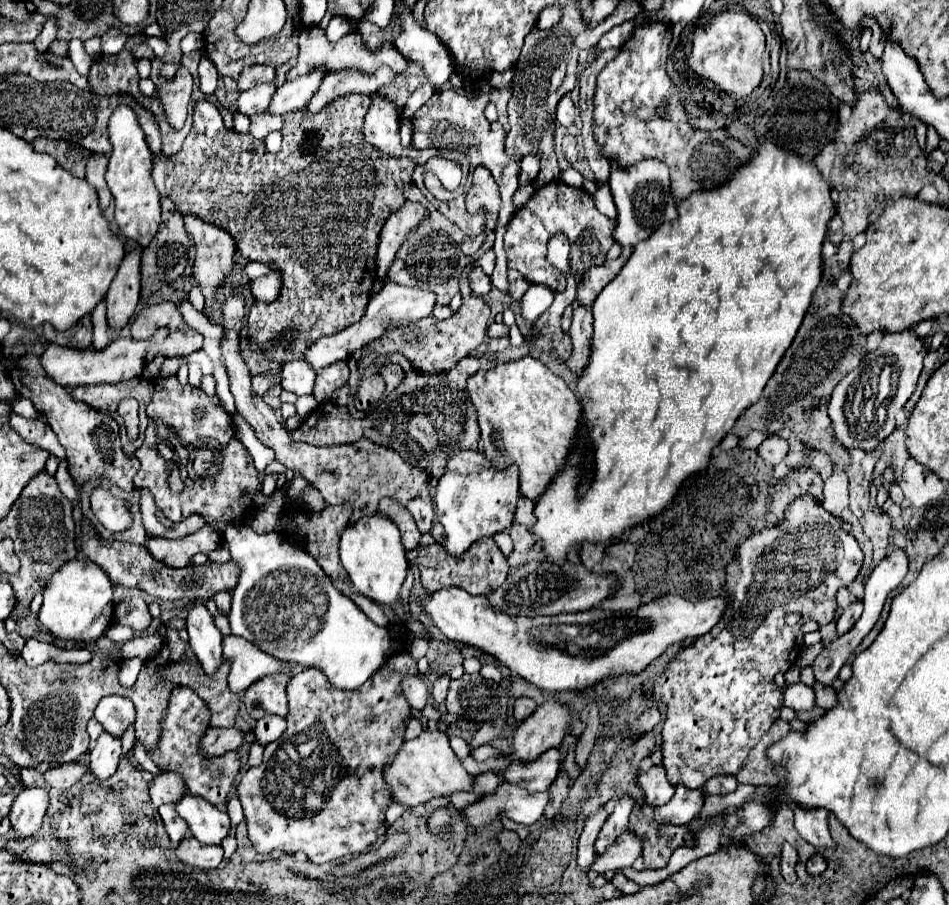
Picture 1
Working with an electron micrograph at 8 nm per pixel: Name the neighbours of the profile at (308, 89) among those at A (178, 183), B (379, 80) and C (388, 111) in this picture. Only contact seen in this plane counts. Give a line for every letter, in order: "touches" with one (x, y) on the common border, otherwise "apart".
A: touches (292, 111)
B: touches (316, 90)
C: apart

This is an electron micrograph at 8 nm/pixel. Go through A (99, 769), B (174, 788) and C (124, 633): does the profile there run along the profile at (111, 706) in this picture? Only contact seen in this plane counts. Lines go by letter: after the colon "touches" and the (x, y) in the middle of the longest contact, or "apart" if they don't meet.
A: touches (110, 733)
B: apart
C: apart

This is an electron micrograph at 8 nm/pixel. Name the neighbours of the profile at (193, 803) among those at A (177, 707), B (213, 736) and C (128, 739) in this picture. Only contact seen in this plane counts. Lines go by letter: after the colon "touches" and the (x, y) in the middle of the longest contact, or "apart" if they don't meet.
A: touches (204, 799)
B: apart
C: apart

